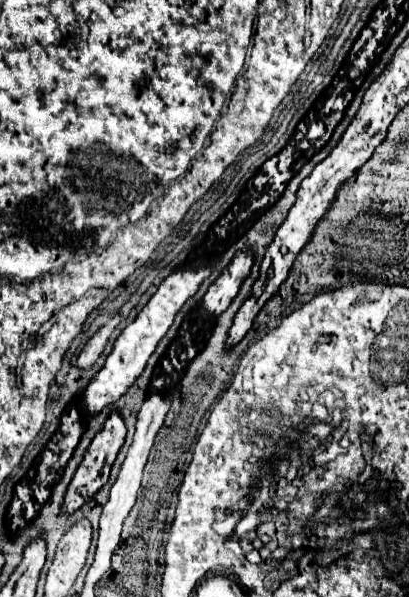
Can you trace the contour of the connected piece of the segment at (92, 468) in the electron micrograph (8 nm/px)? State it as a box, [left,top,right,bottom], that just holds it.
[61,413,127,515]

